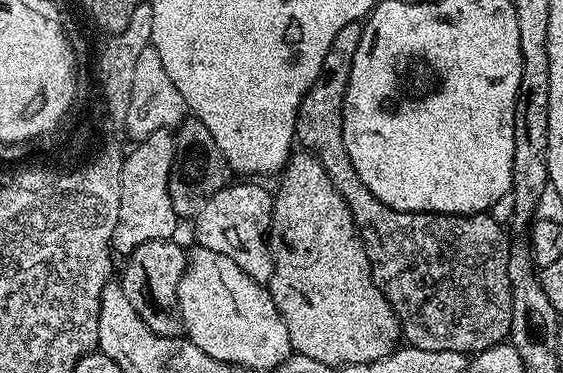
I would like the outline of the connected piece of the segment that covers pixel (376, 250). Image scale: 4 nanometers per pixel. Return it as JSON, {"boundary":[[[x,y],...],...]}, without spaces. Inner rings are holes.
{"boundary":[[[358,21],[345,23],[341,31],[337,31],[337,36],[333,38],[333,43],[329,43],[329,52],[325,54],[325,63],[309,91],[301,99],[301,107],[297,111],[295,120],[295,140],[306,152],[313,154],[325,167],[325,175],[329,175],[329,180],[333,187],[337,187],[337,195],[345,199],[345,207],[349,207],[349,215],[353,215],[355,229],[359,233],[360,239],[367,252],[367,258],[371,264],[371,274],[375,280],[375,285],[385,295],[387,302],[393,307],[393,311],[399,316],[399,327],[401,337],[412,349],[421,351],[453,351],[464,355],[474,355],[493,348],[494,345],[504,344],[510,338],[511,324],[513,323],[513,295],[511,294],[511,284],[509,283],[509,251],[511,250],[512,238],[507,237],[507,233],[494,221],[490,212],[481,213],[400,213],[399,210],[381,203],[365,183],[361,183],[361,175],[357,175],[357,167],[353,167],[353,159],[349,159],[349,151],[345,151],[345,135],[343,134],[343,104],[345,103],[345,91],[349,87],[349,71],[353,71],[353,55],[357,55],[357,47],[361,43],[363,25]]]}

